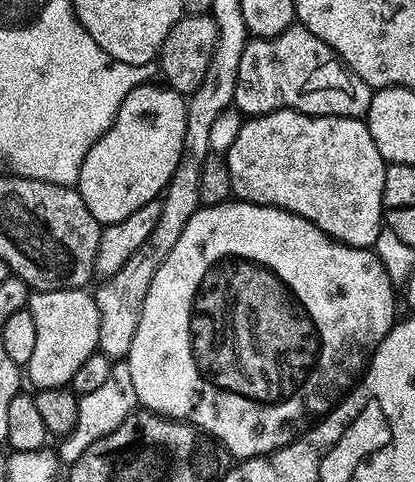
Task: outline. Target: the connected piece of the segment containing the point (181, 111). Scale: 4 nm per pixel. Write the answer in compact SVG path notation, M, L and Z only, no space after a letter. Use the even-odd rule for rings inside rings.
M145 84L134 88L126 96L126 100L122 100L122 104L114 116L114 124L110 124L110 128L98 139L94 144L94 148L90 148L86 160L82 160L82 172L80 173L78 189L82 200L86 204L86 208L90 208L90 216L94 216L94 220L98 220L101 227L118 224L118 220L126 220L126 216L130 216L133 212L138 212L138 208L142 208L142 204L157 201L168 186L170 176L174 176L174 168L178 168L178 160L182 156L182 148L186 140L186 112L188 111L188 104L185 95L179 94L179 92L172 89L171 86L167 84L159 84L160 86L152 85L156 84Z

